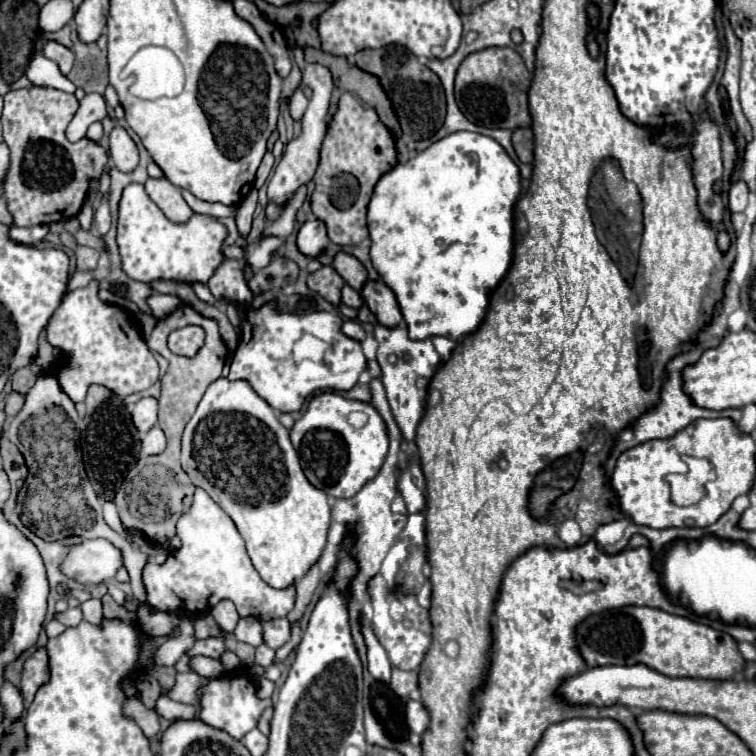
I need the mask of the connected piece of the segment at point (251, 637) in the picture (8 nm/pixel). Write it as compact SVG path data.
M256 616L240 618L238 626L234 630L234 636L236 636L236 640L252 644L252 646L260 646L264 642L262 640L262 624L260 624L260 620L256 620Z

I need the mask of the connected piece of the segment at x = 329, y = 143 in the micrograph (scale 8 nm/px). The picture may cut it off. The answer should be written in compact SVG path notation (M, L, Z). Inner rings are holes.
M344 92L328 126L320 152L320 164L314 174L314 192L310 194L312 212L326 224L330 242L338 246L358 246L368 238L368 200L378 178L396 164L398 152L392 132L380 124L374 108L368 108L368 104L364 104L360 98Z

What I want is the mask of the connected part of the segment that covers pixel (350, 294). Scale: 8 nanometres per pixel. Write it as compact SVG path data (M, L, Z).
M348 284L342 288L342 302L346 306L350 306L350 308L356 308L356 310L360 310L360 306L364 304L362 302L362 296L356 290L352 290Z

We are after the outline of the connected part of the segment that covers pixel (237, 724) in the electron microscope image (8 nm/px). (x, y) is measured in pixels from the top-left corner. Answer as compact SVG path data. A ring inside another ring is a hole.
M244 670L226 672L226 674L216 676L216 678L204 678L204 684L198 688L198 702L200 702L198 718L202 722L214 726L214 728L226 730L236 740L242 740L242 736L246 732L256 728L260 714L268 706L272 706L272 700L270 698L266 698L266 700L258 698L256 690L258 690L258 684L254 682L252 676L246 676Z

